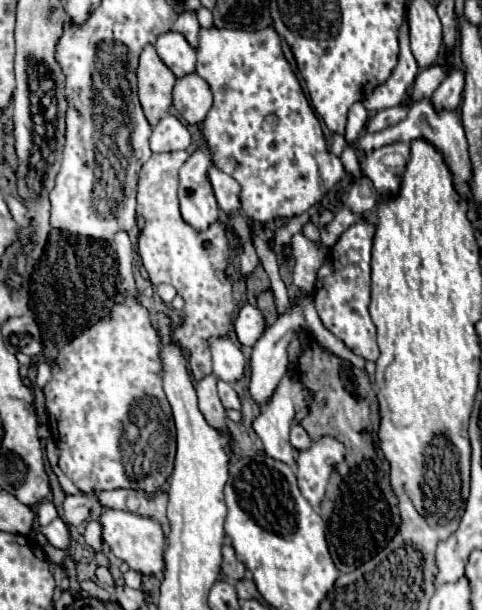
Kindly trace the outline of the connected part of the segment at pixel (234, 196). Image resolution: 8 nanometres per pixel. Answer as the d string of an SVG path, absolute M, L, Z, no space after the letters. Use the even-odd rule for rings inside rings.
M215 166L209 170L209 180L211 180L213 192L217 196L219 208L227 214L237 214L241 210L241 200L239 200L241 188L239 188L239 184Z

